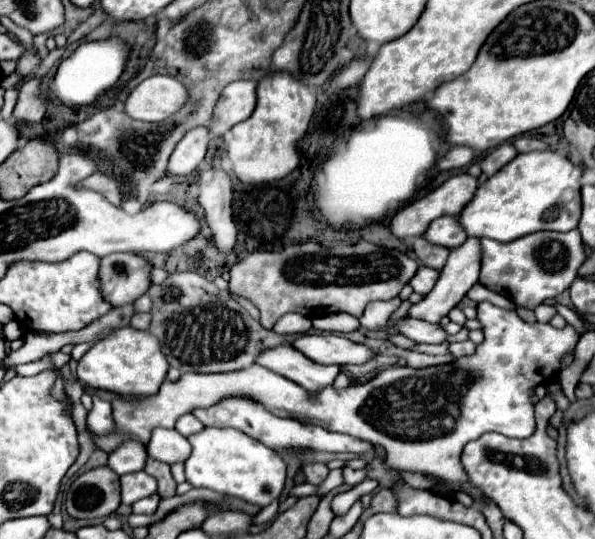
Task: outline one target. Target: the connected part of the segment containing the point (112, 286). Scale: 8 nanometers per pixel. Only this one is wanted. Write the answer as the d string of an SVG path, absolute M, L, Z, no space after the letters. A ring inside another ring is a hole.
M109 254L101 258L99 264L99 290L103 300L109 300L113 306L133 304L149 288L149 270L147 260L129 254Z

